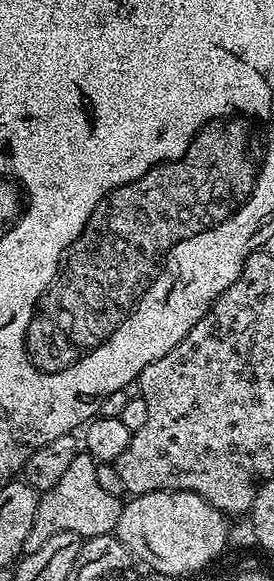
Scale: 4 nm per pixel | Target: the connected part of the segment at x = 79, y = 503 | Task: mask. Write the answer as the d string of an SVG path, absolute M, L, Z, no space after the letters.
M81 451L61 474L61 480L54 487L42 490L37 503L37 515L33 515L33 527L25 535L23 553L38 551L41 543L53 539L58 533L76 533L80 539L114 533L124 502L109 495L97 480L98 464L88 453Z

